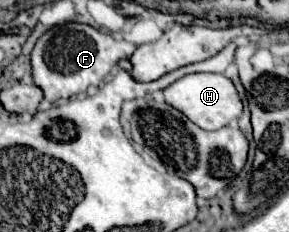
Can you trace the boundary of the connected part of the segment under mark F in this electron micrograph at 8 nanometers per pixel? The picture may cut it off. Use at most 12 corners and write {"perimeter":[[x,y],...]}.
{"perimeter":[[83,23],[49,29],[31,53],[51,103],[85,93],[135,43]]}

